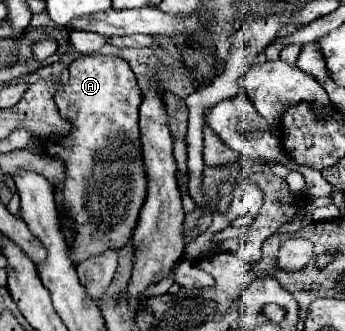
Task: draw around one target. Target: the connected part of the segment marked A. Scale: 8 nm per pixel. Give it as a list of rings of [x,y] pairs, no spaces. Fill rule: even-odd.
[[[80,55],[68,65],[68,71],[68,85],[54,95],[54,101],[60,115],[74,127],[68,137],[46,139],[44,149],[66,165],[64,189],[56,197],[64,201],[68,217],[76,221],[70,257],[80,263],[108,247],[120,249],[136,227],[146,195],[138,133],[142,93],[132,69],[118,55]]]

